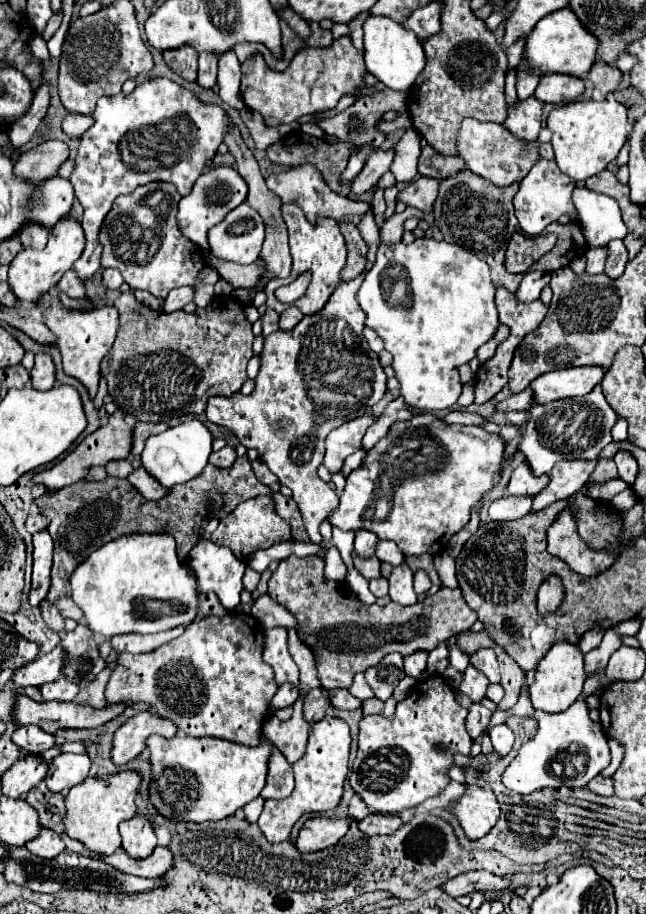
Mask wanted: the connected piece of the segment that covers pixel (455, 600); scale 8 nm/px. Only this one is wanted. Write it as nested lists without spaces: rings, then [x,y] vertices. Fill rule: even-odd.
[[[317,555],[283,559],[269,579],[269,595],[295,615],[301,641],[319,653],[317,671],[325,689],[347,689],[355,673],[365,673],[369,667],[375,667],[387,653],[397,651],[407,657],[415,651],[431,651],[441,641],[469,629],[477,621],[477,615],[463,603],[461,589],[449,587],[441,587],[433,597],[411,607],[401,607],[393,601],[385,607],[367,607],[347,583],[325,577],[323,561]],[[325,631],[329,631],[329,639],[317,639]]]

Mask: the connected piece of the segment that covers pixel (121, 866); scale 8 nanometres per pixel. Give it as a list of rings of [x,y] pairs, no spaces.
[[[155,847],[153,855],[149,859],[129,859],[125,851],[117,851],[105,859],[101,859],[119,871],[139,875],[139,877],[165,877],[173,867],[173,853],[169,847]]]

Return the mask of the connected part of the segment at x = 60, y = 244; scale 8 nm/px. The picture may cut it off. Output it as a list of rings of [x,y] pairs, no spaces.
[[[63,219],[61,223],[57,223],[53,227],[53,231],[49,235],[49,241],[47,241],[47,247],[43,251],[33,251],[33,249],[23,251],[9,265],[7,283],[9,283],[15,299],[37,303],[45,291],[49,291],[51,287],[55,287],[59,283],[59,279],[63,277],[65,271],[73,269],[73,263],[81,257],[83,247],[85,247],[85,235],[83,235],[81,225],[77,221]]]

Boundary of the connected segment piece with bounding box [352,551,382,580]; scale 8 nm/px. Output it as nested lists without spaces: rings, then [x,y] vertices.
[[[353,551],[352,559],[355,568],[367,580],[382,577],[380,570],[381,562],[376,556],[373,556],[370,559],[361,560],[356,556],[355,551]]]

